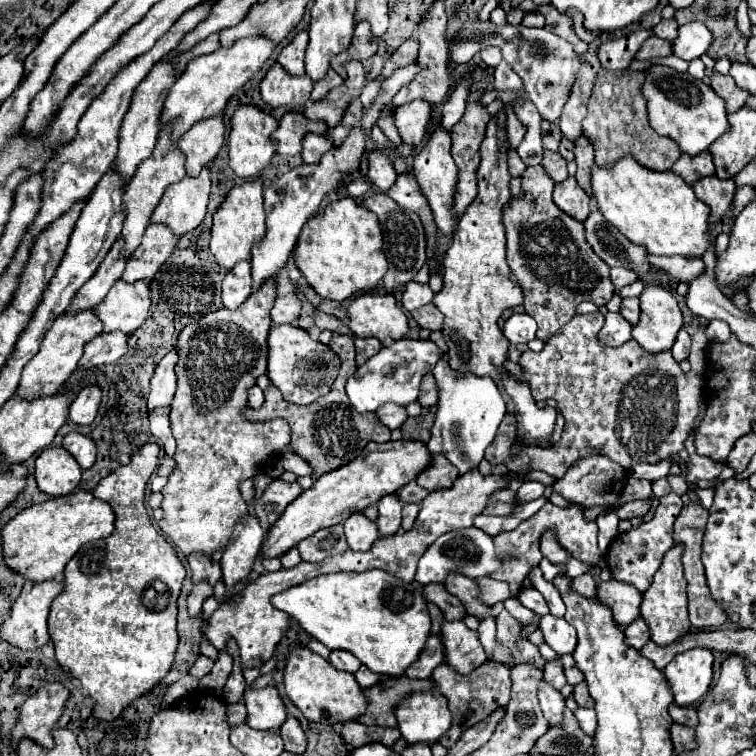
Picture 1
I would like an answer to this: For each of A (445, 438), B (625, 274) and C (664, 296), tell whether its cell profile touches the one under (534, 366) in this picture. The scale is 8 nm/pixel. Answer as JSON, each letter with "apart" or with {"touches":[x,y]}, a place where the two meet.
{"A":{"touches":[495,434]},"B":"apart","C":{"touches":[646,350]}}

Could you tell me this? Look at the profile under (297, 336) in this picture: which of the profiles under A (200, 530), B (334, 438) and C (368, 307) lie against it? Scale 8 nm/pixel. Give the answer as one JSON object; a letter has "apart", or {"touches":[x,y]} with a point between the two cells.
{"A":{"touches":[267,348]},"B":{"touches":[324,394]},"C":"apart"}

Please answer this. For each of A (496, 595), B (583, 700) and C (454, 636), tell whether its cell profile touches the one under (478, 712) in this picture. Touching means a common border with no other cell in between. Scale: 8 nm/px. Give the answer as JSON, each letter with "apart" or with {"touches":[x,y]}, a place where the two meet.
{"A":"apart","B":"apart","C":{"touches":[464,673]}}

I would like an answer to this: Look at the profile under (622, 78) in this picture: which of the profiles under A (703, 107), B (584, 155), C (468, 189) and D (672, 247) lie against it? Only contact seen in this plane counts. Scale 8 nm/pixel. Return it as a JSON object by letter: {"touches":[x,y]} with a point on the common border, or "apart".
{"A":{"touches":[649,121]},"B":{"touches":[590,145]},"C":"apart","D":{"touches":[633,158]}}

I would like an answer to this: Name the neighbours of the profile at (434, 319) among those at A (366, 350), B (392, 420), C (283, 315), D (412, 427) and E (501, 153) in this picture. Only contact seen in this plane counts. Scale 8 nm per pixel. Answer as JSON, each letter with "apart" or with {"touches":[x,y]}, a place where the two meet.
{"A":"apart","B":"apart","C":"apart","D":"apart","E":{"touches":[441,312]}}

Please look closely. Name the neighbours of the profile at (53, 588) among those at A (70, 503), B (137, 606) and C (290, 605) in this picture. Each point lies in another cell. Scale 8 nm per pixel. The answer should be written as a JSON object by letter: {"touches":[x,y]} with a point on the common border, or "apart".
{"A":{"touches":[42,580]},"B":{"touches":[49,610]},"C":"apart"}

